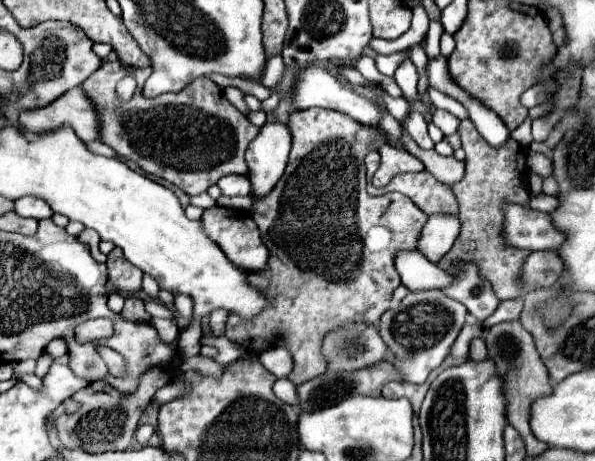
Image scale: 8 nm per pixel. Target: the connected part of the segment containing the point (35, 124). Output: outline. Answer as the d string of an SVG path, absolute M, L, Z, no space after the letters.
M80 87L64 93L60 99L46 105L44 109L22 111L20 125L30 133L50 133L50 129L68 125L84 143L100 139L98 115L92 101Z

